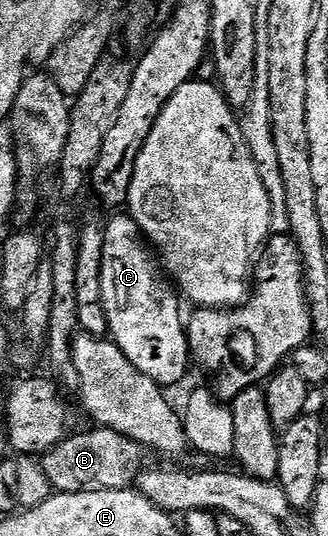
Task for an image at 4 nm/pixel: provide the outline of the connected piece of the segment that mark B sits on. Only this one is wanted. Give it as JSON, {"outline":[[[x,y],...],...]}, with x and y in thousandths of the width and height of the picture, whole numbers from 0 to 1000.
{"outline":[[[302,793],[247,812],[210,810],[186,826],[131,851],[140,890],[152,890],[162,918],[287,920],[290,916],[384,916],[412,903],[415,888],[442,869],[442,836],[396,815],[332,797]]]}

